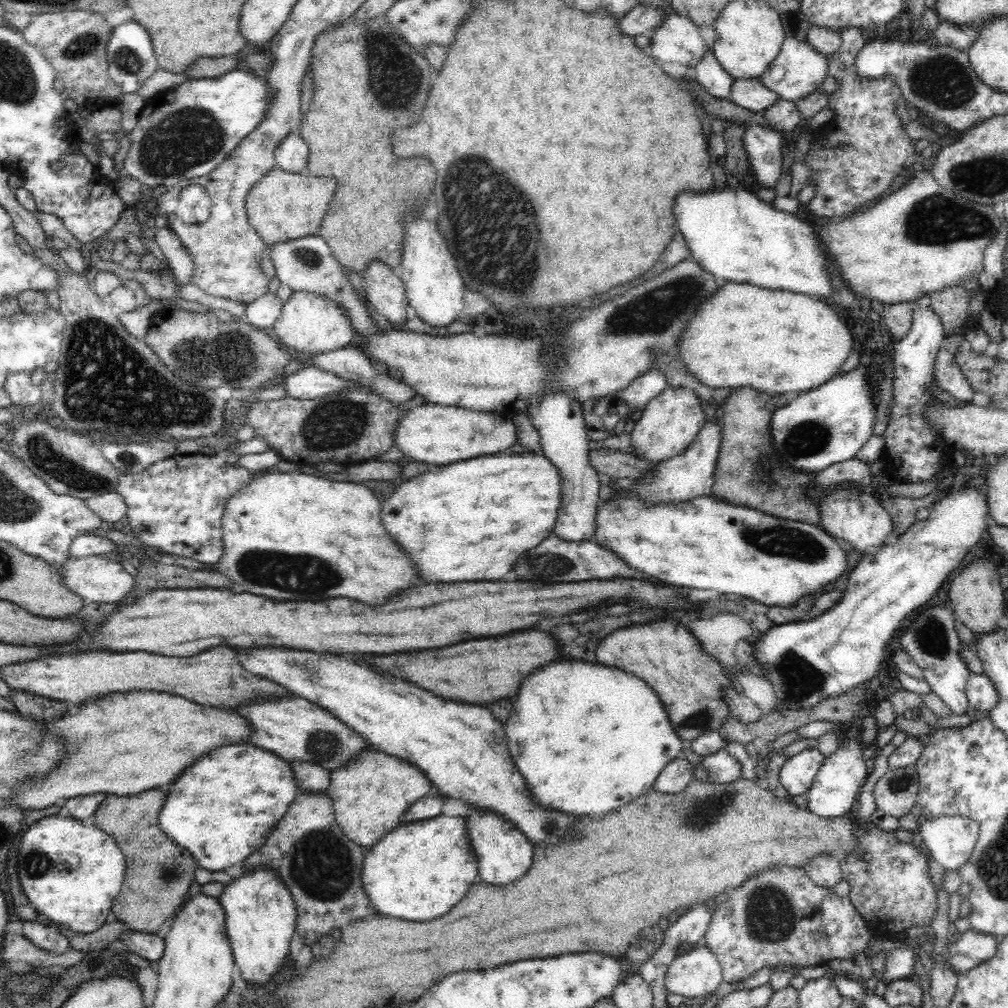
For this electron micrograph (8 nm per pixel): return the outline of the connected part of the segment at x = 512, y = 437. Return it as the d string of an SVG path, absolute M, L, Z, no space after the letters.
M424 403L413 405L398 420L393 449L401 450L404 456L408 455L414 461L442 466L470 458L508 453L508 448L517 441L516 426L501 413Z

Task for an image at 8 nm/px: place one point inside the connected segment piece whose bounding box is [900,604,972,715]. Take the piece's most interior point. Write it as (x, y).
(931, 641)

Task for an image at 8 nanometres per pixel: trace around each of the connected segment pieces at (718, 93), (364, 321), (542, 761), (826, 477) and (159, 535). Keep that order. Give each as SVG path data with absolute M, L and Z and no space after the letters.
M712 49L706 52L704 60L698 62L693 75L710 95L720 98L720 100L731 100L734 79L728 72L724 71L724 68L721 68Z
M315 234L306 235L302 238L268 245L266 254L274 263L278 278L281 282L287 284L292 292L302 290L314 291L314 293L322 294L322 297L328 297L332 301L338 302L338 305L346 310L346 315L351 318L354 333L358 333L362 337L374 330L376 324L374 324L367 313L362 298L354 290L349 280L346 279L341 265L334 258L329 246L321 236Z
M570 662L570 664L550 664L546 668L536 670L530 674L530 678L522 680L522 690L518 692L514 712L510 714L504 723L507 748L510 751L515 768L524 778L526 788L529 791L534 806L546 811L557 811L558 813L569 814L569 816L592 816L592 814L604 814L604 812L615 811L630 800L638 798L642 793L647 793L653 788L655 778L659 772L673 758L682 756L682 750L686 742L675 736L674 729L671 728L667 714L655 692L642 680L624 673L614 667L604 667L602 665L584 664L584 662Z
M854 458L838 464L832 464L832 466L817 472L813 476L811 484L818 488L827 488L847 481L857 482L864 488L870 488L871 478L870 465Z
M262 437L237 443L234 448L218 450L215 454L176 454L166 460L160 460L140 474L125 474L117 478L115 492L126 502L126 520L130 524L130 535L136 536L140 542L150 546L160 554L194 558L202 564L216 564L222 558L222 520L221 514L230 494L245 485L251 477L251 472L242 467L233 467L226 463L229 454L237 455L263 453L270 449L270 444Z

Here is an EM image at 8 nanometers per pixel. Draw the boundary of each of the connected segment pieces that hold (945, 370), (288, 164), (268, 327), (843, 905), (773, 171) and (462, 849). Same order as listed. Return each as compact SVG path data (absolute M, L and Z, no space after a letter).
M939 348L933 368L935 384L958 401L970 402L976 400L977 393L969 385L953 357L954 355L946 348Z
M290 133L275 148L275 164L290 173L306 173L309 146L299 134Z
M268 292L246 305L245 316L248 324L271 333L282 307L282 300L276 294Z
M772 865L730 892L726 902L713 906L711 922L702 940L706 941L706 946L718 959L723 981L732 984L750 978L764 966L776 968L779 964L791 965L805 970L809 966L824 965L829 960L854 960L857 954L866 949L873 936L849 897L840 897L834 893L834 889L816 885L805 873L804 867Z
M756 122L745 128L742 141L748 155L746 159L761 188L774 189L777 181L782 178L783 140L780 133Z
M440 813L434 818L404 823L378 839L363 853L362 886L378 912L424 922L452 910L476 882L478 864L470 850L465 818Z

